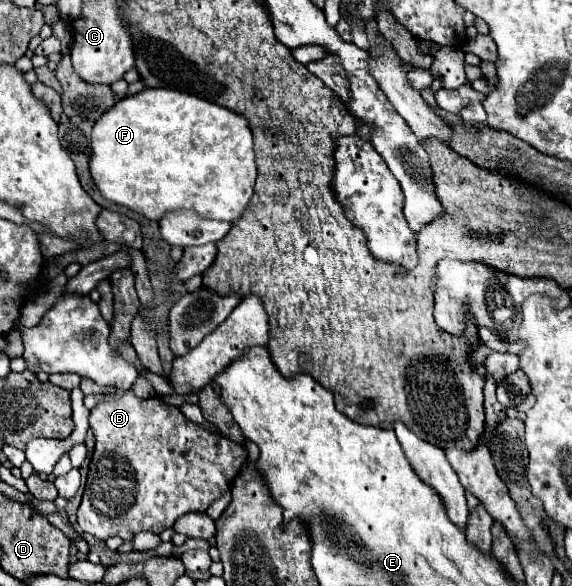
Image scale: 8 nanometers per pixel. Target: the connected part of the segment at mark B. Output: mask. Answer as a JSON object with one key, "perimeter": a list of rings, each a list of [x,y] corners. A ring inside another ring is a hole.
{"perimeter":[[[113,389],[113,393],[107,393],[105,395],[105,401],[97,403],[93,409],[91,409],[91,429],[93,429],[93,435],[95,435],[95,451],[93,451],[93,457],[91,457],[91,463],[89,463],[89,475],[87,475],[87,485],[85,485],[85,493],[83,493],[83,531],[85,533],[91,533],[95,535],[97,539],[109,539],[109,537],[121,537],[123,541],[133,541],[133,537],[141,531],[153,531],[153,533],[161,533],[169,527],[173,527],[173,523],[185,515],[185,513],[191,513],[191,511],[207,511],[207,507],[223,493],[231,487],[233,479],[237,477],[237,473],[241,471],[245,459],[247,459],[247,451],[243,445],[227,439],[227,437],[221,437],[221,435],[215,435],[215,433],[209,433],[207,429],[203,429],[201,425],[197,423],[191,423],[183,417],[183,413],[173,407],[173,405],[167,405],[163,403],[159,397],[151,397],[151,399],[139,399],[133,389],[129,391],[123,391],[121,397],[115,395],[117,389]]]}

